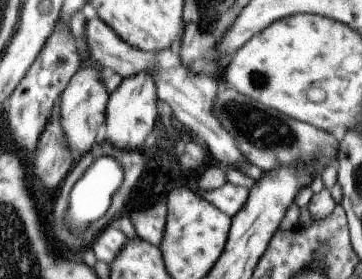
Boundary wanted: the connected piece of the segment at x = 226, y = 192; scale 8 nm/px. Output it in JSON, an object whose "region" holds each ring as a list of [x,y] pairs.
{"region":[[[224,182],[220,187],[211,190],[198,189],[197,193],[203,200],[211,203],[229,218],[244,205],[247,198],[245,186],[234,186],[229,182]]]}

